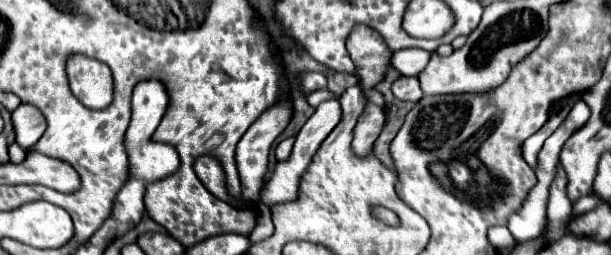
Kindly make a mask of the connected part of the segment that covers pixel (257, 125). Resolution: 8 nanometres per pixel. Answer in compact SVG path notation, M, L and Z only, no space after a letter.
M281 106L269 108L259 116L236 147L236 164L241 176L243 200L255 202L267 172L267 156L273 140L285 130L289 118L281 118Z

